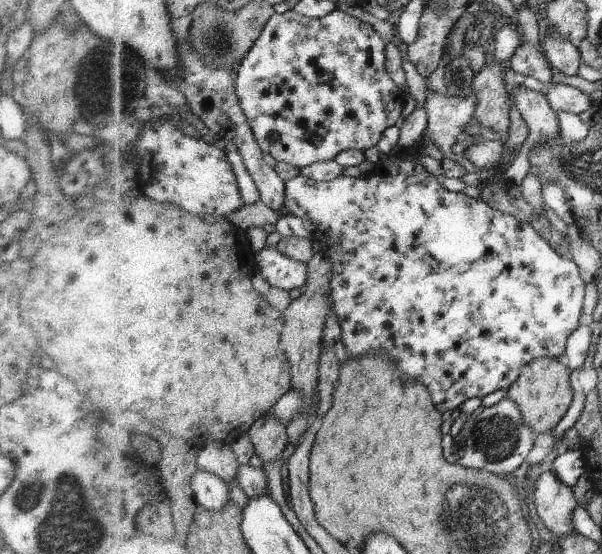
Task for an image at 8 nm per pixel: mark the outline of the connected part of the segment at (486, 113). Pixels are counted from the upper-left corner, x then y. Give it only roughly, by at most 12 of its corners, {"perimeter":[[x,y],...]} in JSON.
{"perimeter":[[504,66],[476,72],[471,88],[477,100],[473,118],[509,139],[510,98]]}

